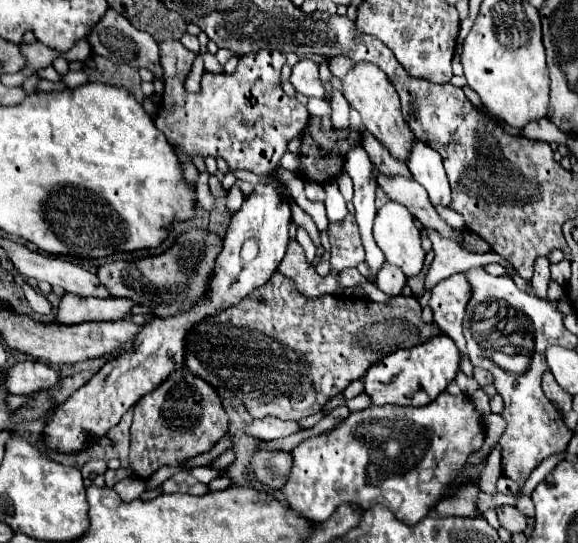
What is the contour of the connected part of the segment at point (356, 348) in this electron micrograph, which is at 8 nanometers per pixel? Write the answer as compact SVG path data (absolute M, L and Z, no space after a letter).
M277 271L267 285L245 297L243 303L205 319L189 333L185 367L215 389L233 391L255 419L277 417L283 421L299 421L319 413L331 397L341 393L351 381L361 379L375 361L397 349L415 347L429 337L443 333L435 323L425 323L421 311L415 297L403 295L387 303L331 295L307 299L297 291L295 281Z

